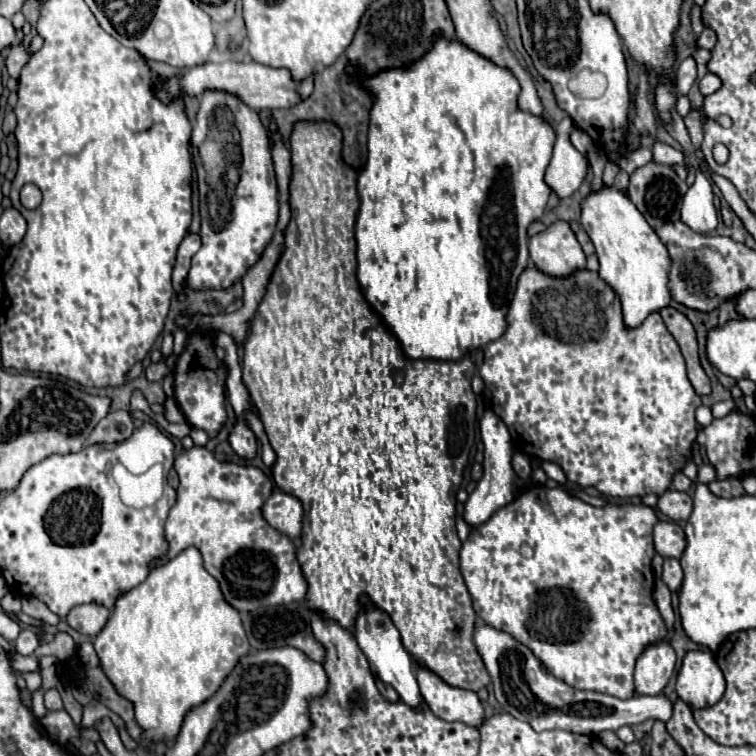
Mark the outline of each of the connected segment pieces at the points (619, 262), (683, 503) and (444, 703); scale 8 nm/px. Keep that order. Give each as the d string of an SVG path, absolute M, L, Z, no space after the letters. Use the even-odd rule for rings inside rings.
M619 171L613 185L603 185L599 191L591 191L581 201L581 219L579 219L579 223L583 225L583 229L587 231L587 235L591 237L591 241L595 245L595 251L597 251L597 257L599 257L599 263L601 263L601 267L599 267L601 279L605 283L609 283L621 299L625 325L637 327L637 325L643 323L643 319L649 313L659 311L661 307L669 305L669 301L671 301L671 291L669 291L669 285L667 285L669 283L667 271L671 267L671 257L667 255L667 247L661 243L655 229L643 219L639 209L631 203L629 195L627 195L627 185L629 185L629 175L625 171Z
M669 489L659 497L657 509L661 513L665 513L667 517L671 517L673 521L687 521L691 511L693 511L693 501L691 501L691 497L687 493Z
M417 665L417 683L423 699L437 717L445 721L461 721L471 727L479 727L483 723L483 707L475 691L443 683L439 675L423 665Z

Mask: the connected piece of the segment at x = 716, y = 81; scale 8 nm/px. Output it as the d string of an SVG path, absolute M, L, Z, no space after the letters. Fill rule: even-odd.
M707 73L703 79L699 79L699 91L703 95L715 93L719 87L721 87L721 79L717 75L713 75L713 73Z

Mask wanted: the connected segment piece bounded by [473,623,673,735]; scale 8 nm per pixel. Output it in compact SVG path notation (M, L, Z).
M477 623L473 641L491 675L493 691L503 711L529 723L535 731L565 729L571 733L599 735L601 731L617 731L623 725L637 725L645 719L667 721L673 713L673 703L667 695L645 695L623 701L595 691L573 689L561 679L555 679L529 647L523 647L523 643L519 643L513 635L507 635L491 625Z

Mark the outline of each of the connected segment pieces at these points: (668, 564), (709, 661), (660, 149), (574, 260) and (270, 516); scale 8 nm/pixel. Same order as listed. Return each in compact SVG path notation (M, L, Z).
M665 559L663 563L663 581L671 591L679 591L683 583L683 569L679 565L679 559Z
M709 649L687 651L677 672L676 692L687 705L697 709L715 705L723 697L725 679Z
M655 143L653 145L653 161L657 161L657 163L675 165L675 163L679 163L677 155L679 155L679 151L673 149L671 145L665 145L665 143Z
M557 219L529 239L529 255L537 269L553 277L565 277L585 267L585 253L579 247L575 231L563 219Z
M273 491L273 495L263 505L263 517L271 527L289 535L291 539L301 535L303 505L297 497L285 491Z

